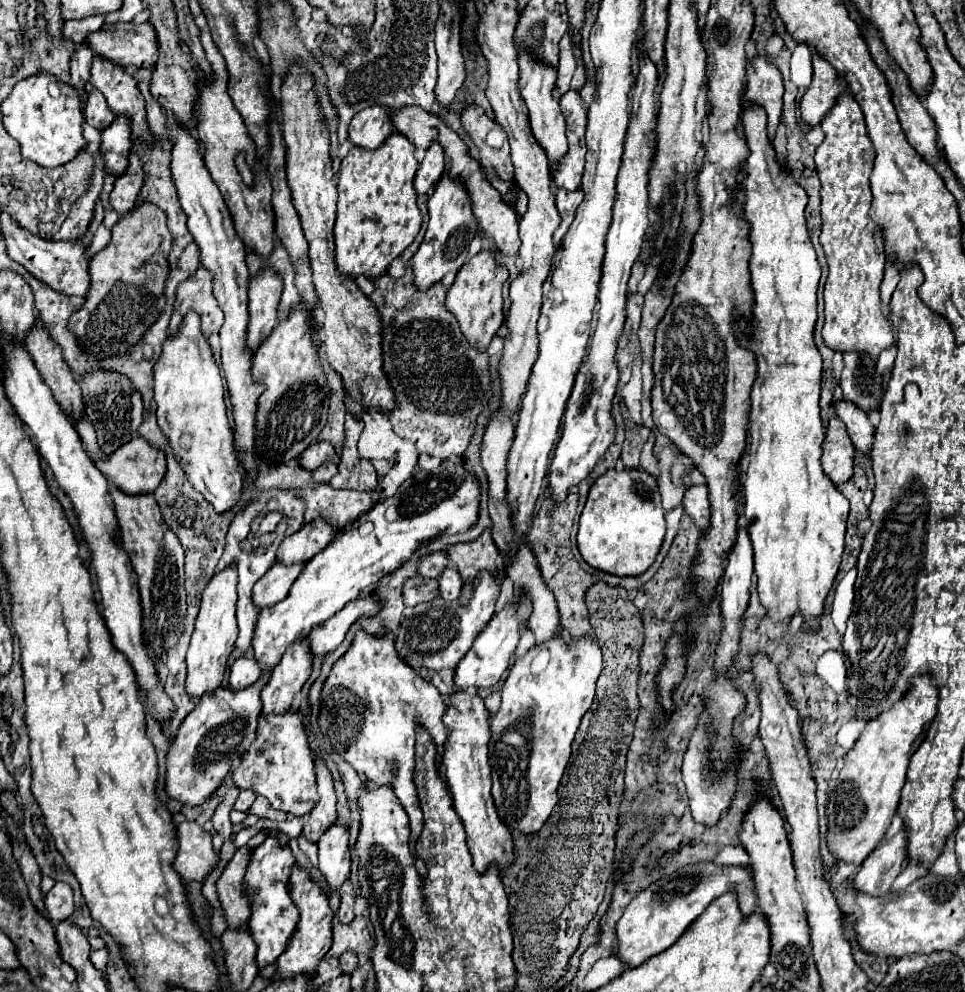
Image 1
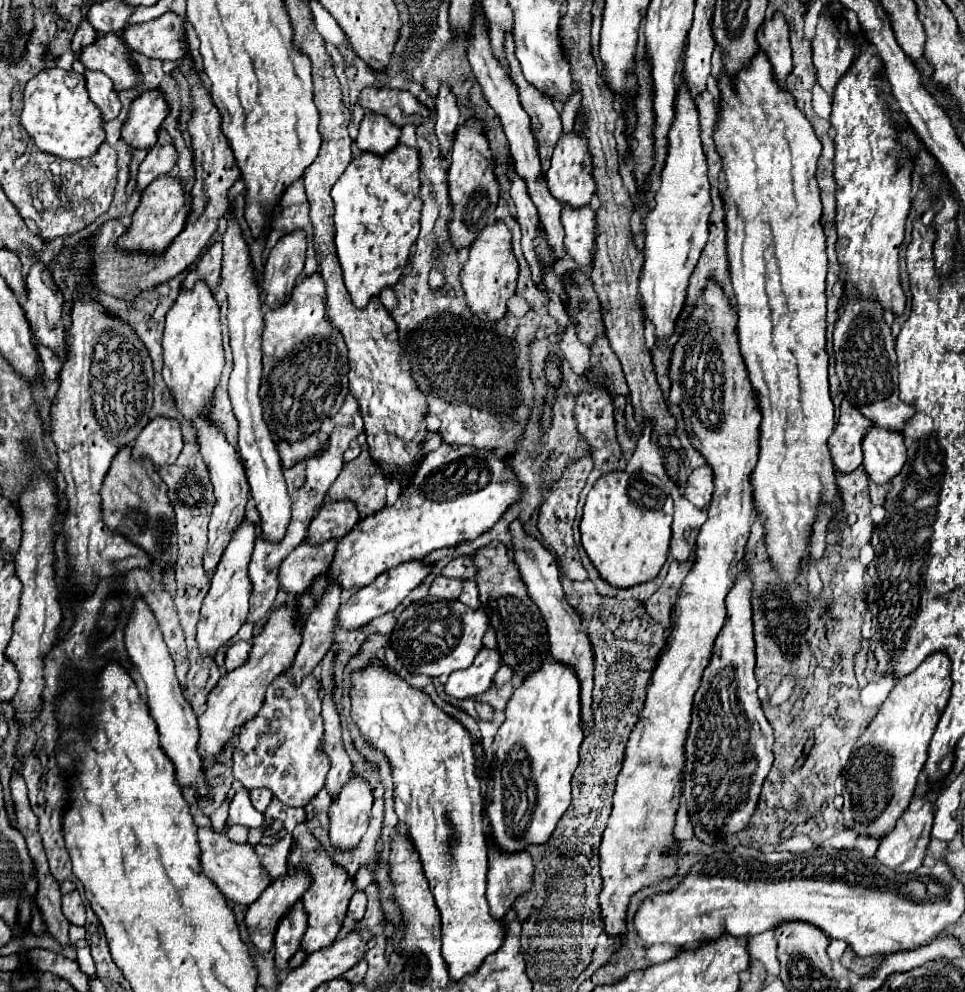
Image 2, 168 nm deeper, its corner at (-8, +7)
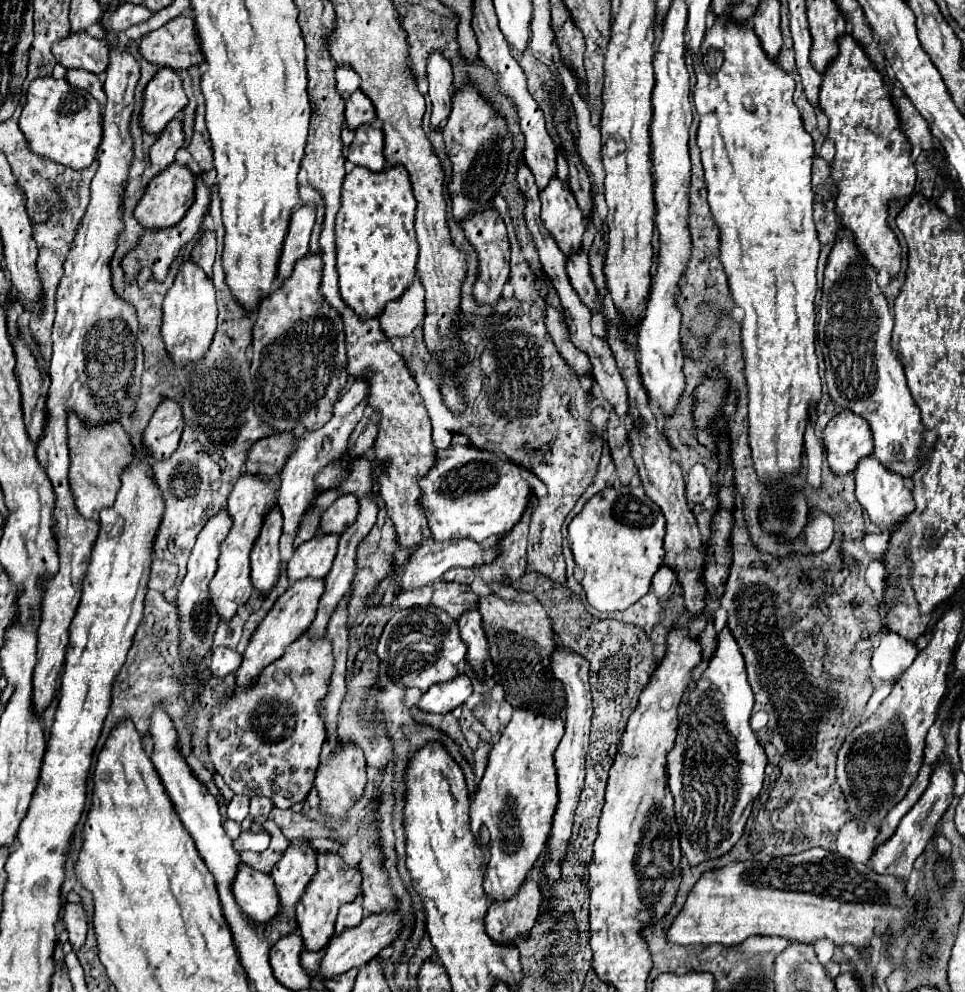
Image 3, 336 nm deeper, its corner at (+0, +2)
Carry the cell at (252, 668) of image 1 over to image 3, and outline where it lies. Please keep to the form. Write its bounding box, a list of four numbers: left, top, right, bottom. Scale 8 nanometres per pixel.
[210,647,242,677]

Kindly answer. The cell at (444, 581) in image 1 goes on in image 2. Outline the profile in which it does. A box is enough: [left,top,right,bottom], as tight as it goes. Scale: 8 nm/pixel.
[460,580,480,610]

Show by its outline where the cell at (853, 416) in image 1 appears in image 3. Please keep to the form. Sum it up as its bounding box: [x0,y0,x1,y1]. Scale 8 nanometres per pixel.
[854,453,914,531]

